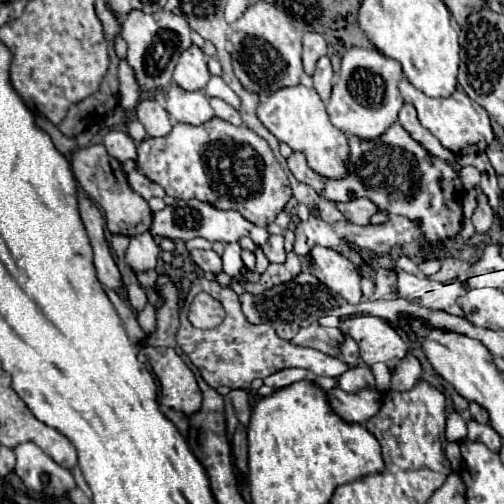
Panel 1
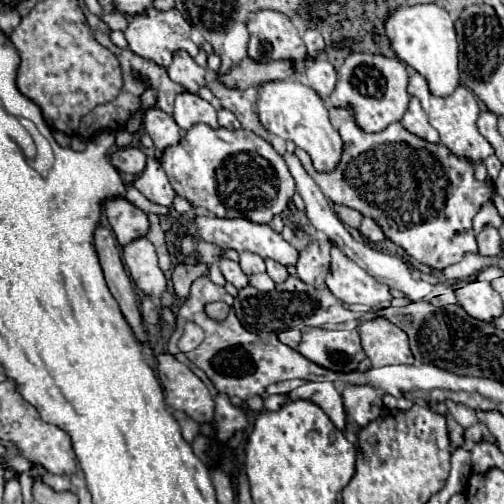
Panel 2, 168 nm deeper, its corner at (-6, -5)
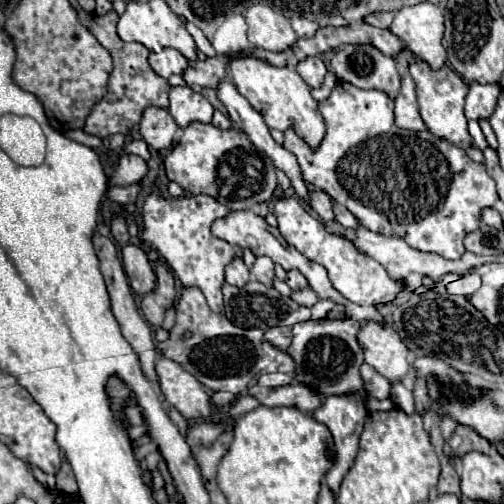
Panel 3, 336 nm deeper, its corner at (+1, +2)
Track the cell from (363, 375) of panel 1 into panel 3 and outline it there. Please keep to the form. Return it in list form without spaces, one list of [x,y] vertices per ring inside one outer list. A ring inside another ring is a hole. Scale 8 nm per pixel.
[[[347,392],[347,394],[341,394],[341,396],[327,396],[323,406],[313,412],[313,418],[317,422],[325,424],[331,430],[331,434],[333,434],[333,442],[335,442],[335,452],[337,454],[335,454],[335,464],[327,472],[325,480],[327,480],[329,488],[337,494],[339,484],[341,484],[345,472],[351,468],[351,464],[355,460],[355,454],[357,454],[359,434],[361,434],[361,428],[365,424],[365,418],[367,418],[367,396],[361,394],[361,392]]]

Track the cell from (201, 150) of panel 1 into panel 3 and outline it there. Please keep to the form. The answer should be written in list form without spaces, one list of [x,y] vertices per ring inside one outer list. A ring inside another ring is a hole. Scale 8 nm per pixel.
[[[193,122],[183,128],[179,140],[163,162],[167,178],[177,182],[185,192],[213,196],[231,212],[269,202],[277,188],[273,162],[261,150],[253,148],[253,142],[249,140],[249,136],[245,136],[245,132],[235,128],[221,130],[213,124]]]

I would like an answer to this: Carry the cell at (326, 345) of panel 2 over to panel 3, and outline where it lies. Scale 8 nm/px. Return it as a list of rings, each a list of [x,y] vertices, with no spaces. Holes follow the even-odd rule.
[[[351,318],[339,320],[307,320],[295,324],[293,342],[289,346],[289,354],[297,364],[295,382],[303,382],[315,386],[321,396],[331,394],[345,394],[353,390],[361,390],[363,380],[359,376],[359,366],[363,364],[363,350],[357,344],[357,332],[361,324]]]

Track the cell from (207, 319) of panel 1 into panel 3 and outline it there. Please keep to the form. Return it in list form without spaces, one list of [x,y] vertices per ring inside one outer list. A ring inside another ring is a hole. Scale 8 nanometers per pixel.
[[[151,194],[143,206],[141,240],[151,244],[151,248],[155,248],[165,258],[169,268],[175,270],[185,286],[199,286],[213,312],[223,312],[223,270],[235,258],[235,252],[225,240],[215,238],[209,226],[213,220],[227,216],[227,212],[229,210],[223,204],[205,194],[185,194],[181,198],[159,198]]]

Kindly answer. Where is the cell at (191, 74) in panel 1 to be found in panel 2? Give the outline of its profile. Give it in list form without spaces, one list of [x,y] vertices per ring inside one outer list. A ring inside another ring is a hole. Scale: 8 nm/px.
[[[176,51],[172,63],[168,65],[166,71],[174,83],[180,83],[190,93],[196,93],[200,87],[206,85],[208,69],[196,65],[194,59],[186,51]]]

